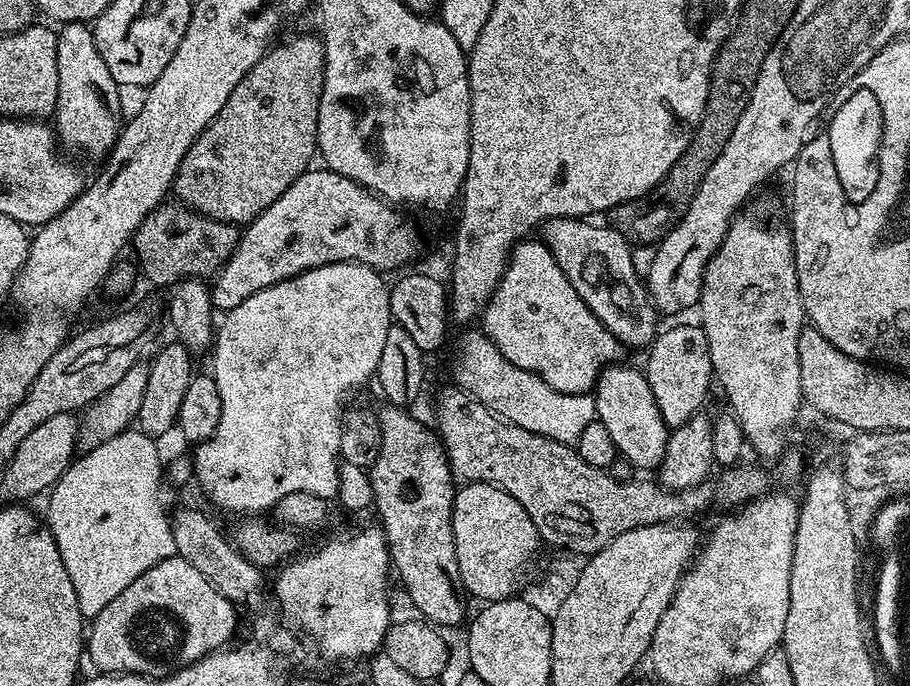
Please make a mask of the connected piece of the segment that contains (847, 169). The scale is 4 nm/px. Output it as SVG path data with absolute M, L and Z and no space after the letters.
M870 92L847 93L843 97L845 100L836 108L833 116L828 116L826 123L832 127L832 150L836 158L838 172L834 172L842 196L850 196L852 200L862 200L870 194L876 182L876 160L878 160L878 146L880 146L880 112L876 106L876 100Z

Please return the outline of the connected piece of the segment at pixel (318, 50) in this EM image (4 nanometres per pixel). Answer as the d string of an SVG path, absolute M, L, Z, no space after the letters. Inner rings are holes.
M319 35L296 36L293 40L286 41L285 44L279 44L277 43L269 48L264 57L244 75L242 82L238 82L238 86L234 86L230 98L226 98L226 106L222 106L222 110L218 110L218 114L202 130L199 138L192 143L190 150L186 150L182 162L178 166L176 177L172 183L172 192L175 199L179 203L187 204L189 208L199 212L201 216L209 216L211 220L221 220L227 224L237 226L251 224L254 218L258 218L258 214L262 214L262 210L266 210L266 206L270 206L275 202L298 177L309 171L311 164L308 163L311 162L312 155L314 157L317 155L316 135L318 134L318 122L316 119L318 118L318 106L324 89L324 41Z

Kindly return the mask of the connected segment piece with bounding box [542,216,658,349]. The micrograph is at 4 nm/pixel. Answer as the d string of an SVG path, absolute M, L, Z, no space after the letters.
M575 216L550 218L542 225L544 231L542 243L550 250L554 262L558 262L562 274L566 274L570 286L578 290L578 298L586 302L586 306L598 317L602 326L606 326L606 330L610 330L610 334L614 334L614 338L629 349L640 347L643 349L651 345L658 335L658 327L656 328L658 313L652 304L652 297L648 294L645 281L634 270L633 245L629 244L626 238L622 238L618 230L607 227L603 223L600 223L601 225L592 223L596 222Z

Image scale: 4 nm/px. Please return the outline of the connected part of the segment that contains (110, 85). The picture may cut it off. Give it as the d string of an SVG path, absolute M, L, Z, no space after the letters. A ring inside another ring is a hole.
M87 23L63 25L56 32L58 42L58 98L54 113L56 139L65 149L85 152L88 156L107 157L120 135L121 85L114 82L106 62L98 54L98 46Z

